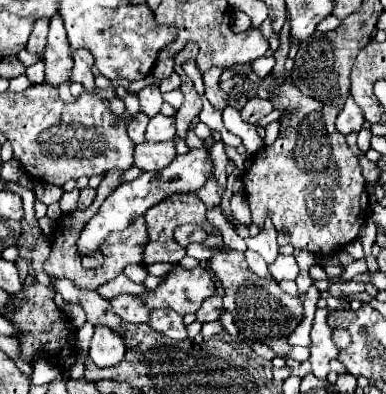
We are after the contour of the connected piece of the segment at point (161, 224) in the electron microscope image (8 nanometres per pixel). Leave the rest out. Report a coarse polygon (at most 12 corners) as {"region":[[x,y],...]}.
{"region":[[196,193],[167,197],[145,213],[143,263],[179,263],[177,225],[207,225]]}

